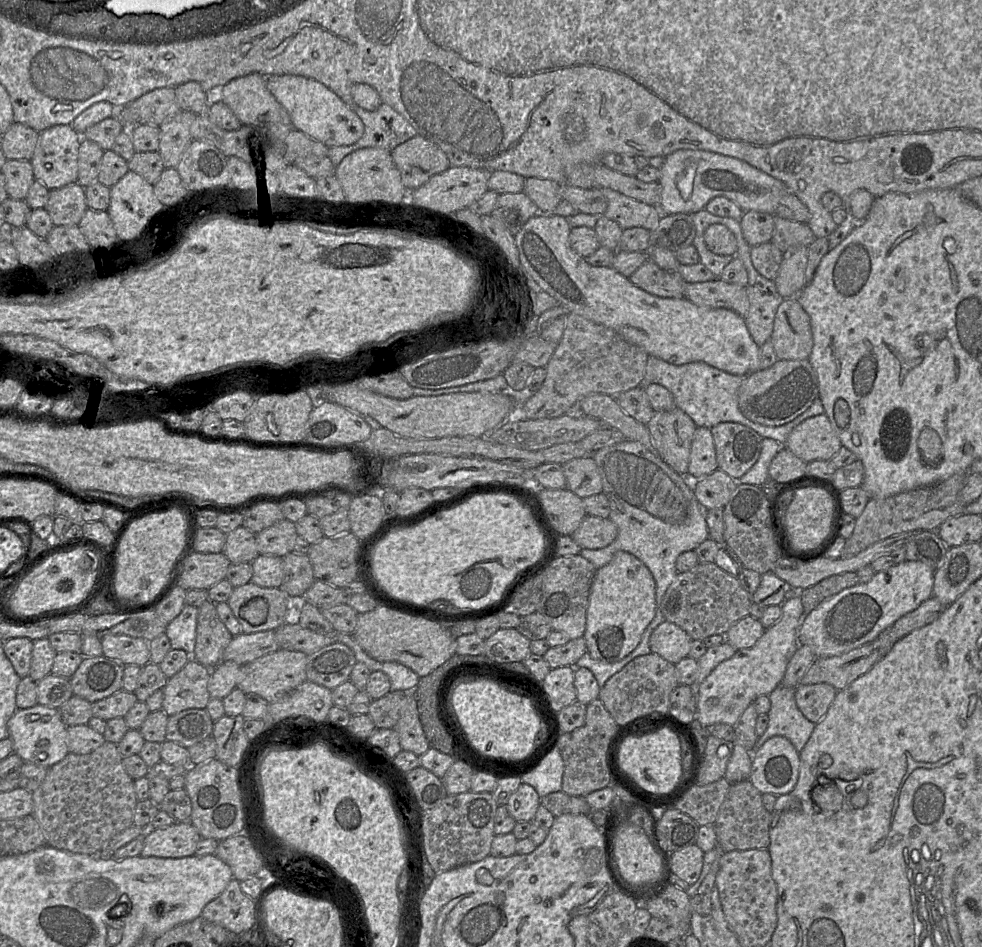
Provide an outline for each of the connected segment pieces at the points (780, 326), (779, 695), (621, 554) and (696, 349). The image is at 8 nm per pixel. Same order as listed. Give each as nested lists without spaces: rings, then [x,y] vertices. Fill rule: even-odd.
[[[796,297],[784,299],[777,309],[770,337],[778,360],[807,360],[813,348],[810,318]]]
[[[780,683],[769,695],[771,707],[767,713],[769,723],[766,731],[758,737],[750,752],[753,761],[756,752],[773,736],[787,738],[801,752],[809,740],[815,725],[799,710],[795,700],[795,688]]]
[[[617,551],[612,559],[597,569],[590,587],[584,639],[587,652],[602,662],[616,662],[631,653],[640,643],[642,634],[655,616],[656,583],[647,566],[626,551]]]
[[[539,213],[530,218],[523,225],[520,231],[514,235],[523,273],[526,275],[526,277],[531,277],[540,289],[553,296],[558,301],[558,306],[563,307],[567,311],[567,313],[576,313],[593,322],[611,328],[628,342],[645,350],[649,356],[660,358],[673,365],[684,365],[693,362],[704,362],[721,371],[738,376],[747,376],[750,373],[760,370],[760,347],[753,341],[748,331],[745,319],[739,314],[725,308],[709,308],[698,306],[692,303],[687,298],[675,299],[654,296],[635,286],[628,277],[625,277],[624,275],[616,271],[613,267],[592,266],[571,248],[569,243],[570,230],[571,227],[565,217],[559,215],[543,215]]]

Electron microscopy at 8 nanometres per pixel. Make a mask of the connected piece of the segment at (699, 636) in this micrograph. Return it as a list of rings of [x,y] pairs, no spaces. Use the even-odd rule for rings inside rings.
[[[712,562],[699,563],[692,570],[678,573],[662,599],[661,610],[666,621],[681,627],[693,640],[704,640],[716,634],[725,635],[736,622],[750,615],[751,604],[751,595],[741,586],[738,578]]]

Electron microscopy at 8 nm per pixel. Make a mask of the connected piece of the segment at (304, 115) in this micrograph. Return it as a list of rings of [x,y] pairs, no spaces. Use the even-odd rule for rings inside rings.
[[[297,75],[267,76],[267,87],[287,111],[292,126],[327,147],[352,145],[364,134],[364,124],[358,115],[316,80]]]

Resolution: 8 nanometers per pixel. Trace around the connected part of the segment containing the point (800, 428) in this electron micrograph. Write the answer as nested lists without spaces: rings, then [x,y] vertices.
[[[825,414],[803,421],[792,430],[782,445],[806,463],[830,461],[842,447]]]

